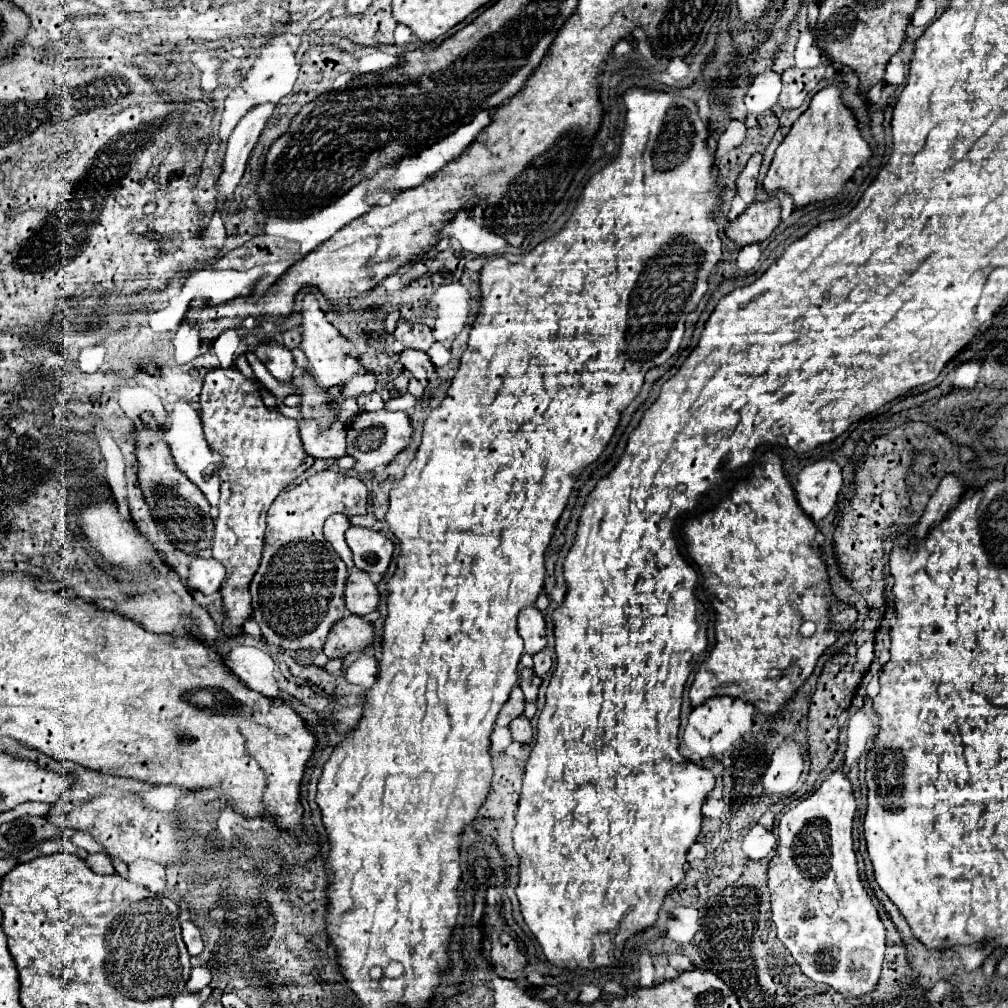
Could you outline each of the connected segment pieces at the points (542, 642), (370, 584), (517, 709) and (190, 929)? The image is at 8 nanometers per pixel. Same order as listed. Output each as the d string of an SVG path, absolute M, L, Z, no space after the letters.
M528 606L518 614L518 632L524 640L526 654L534 656L546 646L546 620L540 610Z
M352 570L346 582L346 608L356 616L366 616L376 610L380 602L380 592L374 580L364 570Z
M514 686L512 692L510 692L510 698L506 700L506 704L502 706L502 710L500 710L500 714L498 714L496 724L498 724L498 726L508 726L512 718L516 718L516 716L522 714L522 708L524 708L524 696L522 696L520 688Z
M192 920L182 922L182 936L184 936L184 942L186 942L190 956L198 956L202 952L202 938L200 938L200 932Z

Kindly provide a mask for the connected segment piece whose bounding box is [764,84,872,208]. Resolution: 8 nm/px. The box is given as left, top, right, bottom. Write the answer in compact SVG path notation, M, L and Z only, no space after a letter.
M830 84L812 96L808 110L794 122L778 146L764 178L764 188L768 192L774 192L776 188L784 190L792 196L796 208L838 196L842 184L850 180L854 170L872 154L868 142L858 130L854 112L842 100L844 90L846 84Z

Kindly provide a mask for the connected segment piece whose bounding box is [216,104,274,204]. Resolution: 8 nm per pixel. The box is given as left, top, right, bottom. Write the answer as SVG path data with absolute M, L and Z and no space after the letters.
M260 104L252 108L234 128L234 132L228 138L226 154L224 154L224 166L222 174L216 180L216 198L218 202L226 204L232 200L232 194L238 186L238 182L244 176L246 160L260 136L260 132L266 126L266 120L270 118L274 110L274 104Z

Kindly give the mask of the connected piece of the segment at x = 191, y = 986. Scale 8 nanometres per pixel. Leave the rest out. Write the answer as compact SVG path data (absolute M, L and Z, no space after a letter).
M192 968L186 990L194 994L194 992L200 992L202 988L206 988L208 984L210 984L210 970L208 968Z

